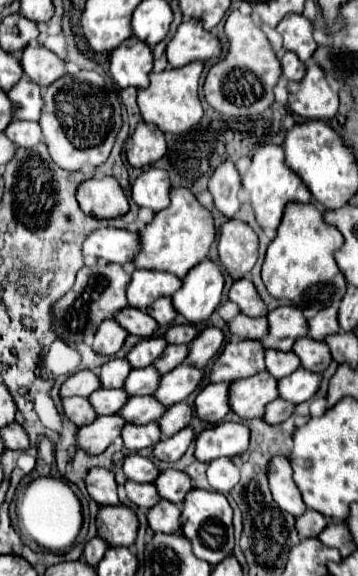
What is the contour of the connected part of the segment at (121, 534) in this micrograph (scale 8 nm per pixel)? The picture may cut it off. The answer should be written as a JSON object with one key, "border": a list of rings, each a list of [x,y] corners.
{"border":[[[103,506],[97,512],[97,534],[109,546],[133,546],[137,536],[137,516],[131,508],[119,506]]]}

